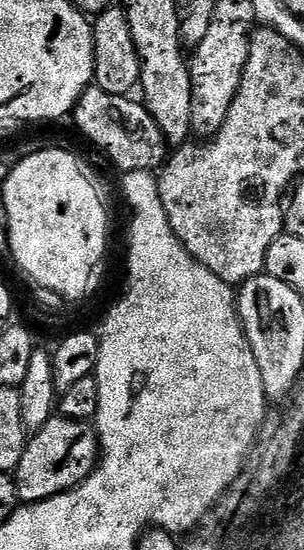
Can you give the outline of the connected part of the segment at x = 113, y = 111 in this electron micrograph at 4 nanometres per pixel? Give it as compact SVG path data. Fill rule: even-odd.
M91 86L79 98L77 107L71 113L71 120L77 123L77 128L94 144L97 148L102 148L115 163L121 167L122 173L127 172L153 172L160 169L166 163L167 157L170 155L171 148L165 139L163 130L159 130L159 126L155 122L155 118L151 118L151 114L146 110L144 103L140 99L130 98L129 96L116 96L115 94L107 94L107 90Z

